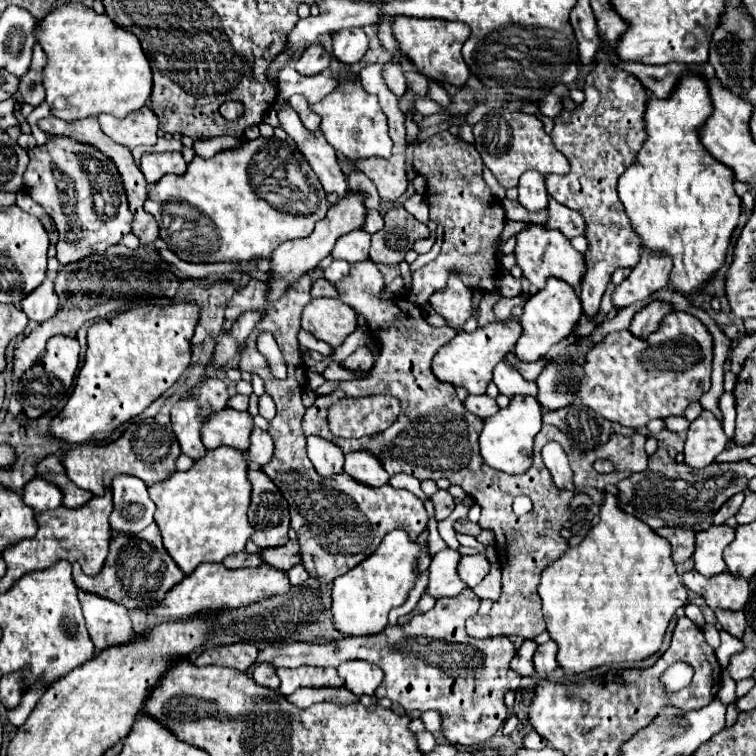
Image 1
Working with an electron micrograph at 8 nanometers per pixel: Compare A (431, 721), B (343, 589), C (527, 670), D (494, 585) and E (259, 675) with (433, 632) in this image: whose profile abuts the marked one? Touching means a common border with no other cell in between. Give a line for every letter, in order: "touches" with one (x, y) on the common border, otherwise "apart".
A: touches (439, 716)
B: touches (366, 635)
C: touches (511, 667)
D: touches (476, 594)
E: touches (264, 662)

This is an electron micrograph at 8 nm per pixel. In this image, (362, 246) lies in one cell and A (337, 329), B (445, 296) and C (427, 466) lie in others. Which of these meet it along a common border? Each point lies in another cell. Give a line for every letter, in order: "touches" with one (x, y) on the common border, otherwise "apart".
A: apart
B: apart
C: touches (359, 262)

